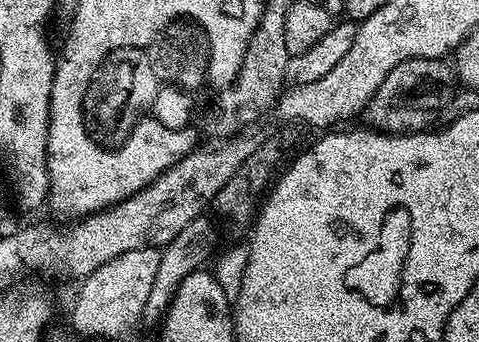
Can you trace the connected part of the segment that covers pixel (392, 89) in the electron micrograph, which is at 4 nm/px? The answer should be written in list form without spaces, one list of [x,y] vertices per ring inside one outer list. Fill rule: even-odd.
[[[414,57],[405,59],[385,75],[381,87],[369,99],[363,108],[362,120],[370,128],[381,133],[421,133],[436,124],[437,110],[441,105],[441,97],[435,93],[418,93],[426,85],[447,85],[453,81],[453,69],[446,60],[438,57]]]

